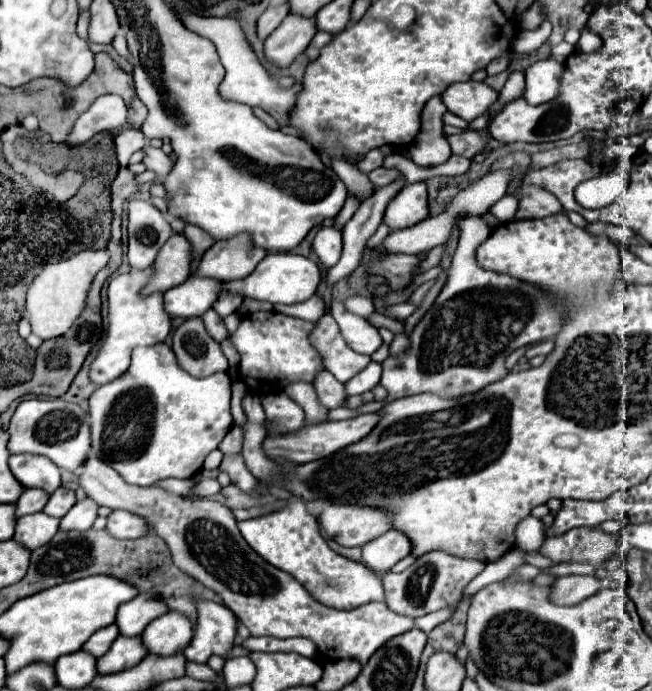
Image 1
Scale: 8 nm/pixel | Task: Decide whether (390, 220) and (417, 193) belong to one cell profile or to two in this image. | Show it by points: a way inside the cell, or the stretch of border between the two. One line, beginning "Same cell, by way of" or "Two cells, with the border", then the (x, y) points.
Same cell, by way of (402, 204)

